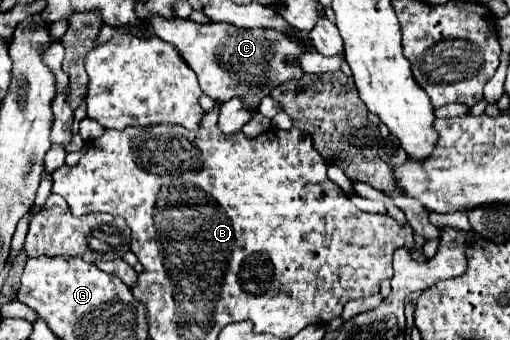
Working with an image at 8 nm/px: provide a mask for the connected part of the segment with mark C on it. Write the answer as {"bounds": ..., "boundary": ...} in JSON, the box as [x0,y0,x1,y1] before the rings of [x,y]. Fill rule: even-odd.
{"bounds":[149,18,307,112],"boundary":[[[151,18],[149,34],[157,34],[165,42],[177,46],[183,54],[185,62],[197,72],[201,90],[213,98],[227,102],[233,96],[241,98],[243,106],[249,112],[255,112],[265,88],[275,88],[287,80],[299,80],[303,70],[299,66],[299,58],[307,52],[303,42],[287,32],[271,30],[271,28],[237,28],[227,22],[213,22],[213,24],[197,24],[191,20],[165,20],[165,18]],[[247,88],[261,88],[259,92],[249,92]]]}

